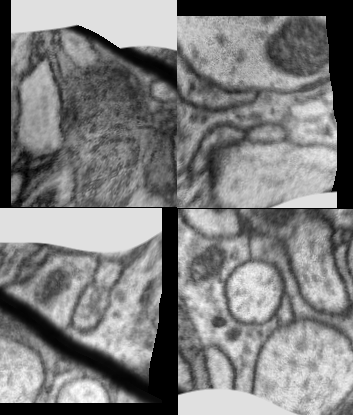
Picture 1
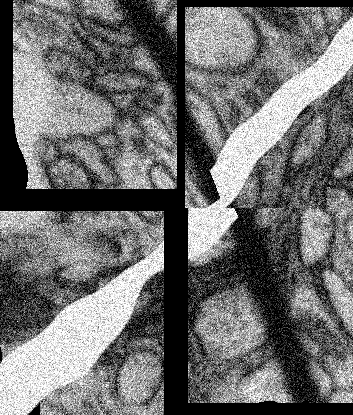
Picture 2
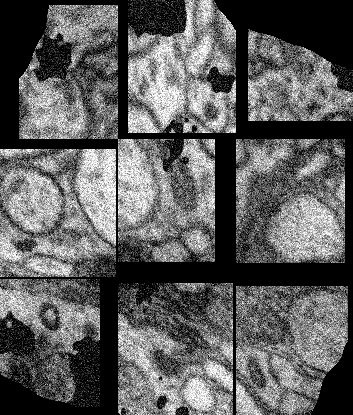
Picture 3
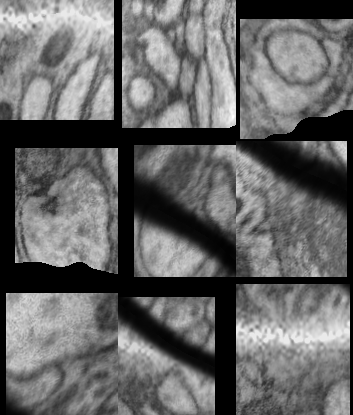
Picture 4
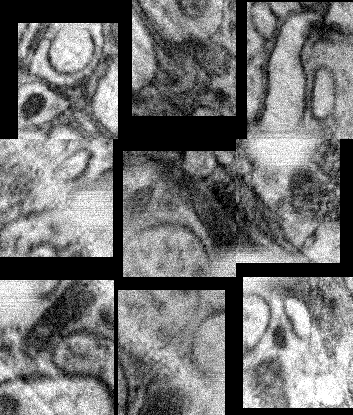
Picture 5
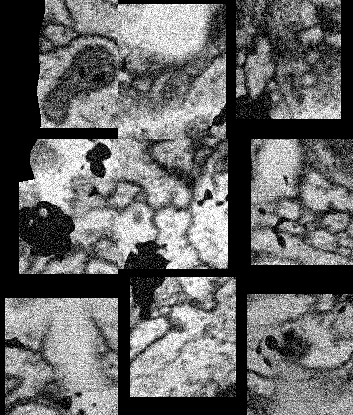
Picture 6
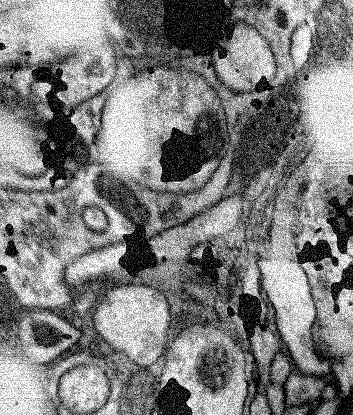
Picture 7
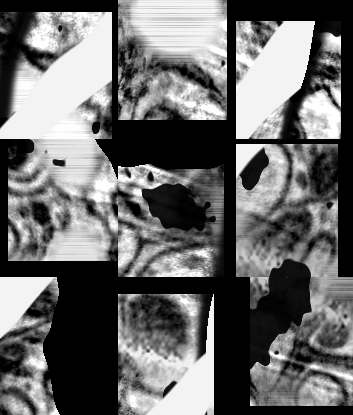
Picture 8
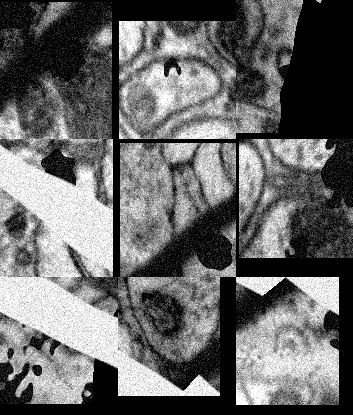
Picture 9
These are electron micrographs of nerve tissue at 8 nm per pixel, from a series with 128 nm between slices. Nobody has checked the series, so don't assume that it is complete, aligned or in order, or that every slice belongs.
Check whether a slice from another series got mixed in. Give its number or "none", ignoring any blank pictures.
6

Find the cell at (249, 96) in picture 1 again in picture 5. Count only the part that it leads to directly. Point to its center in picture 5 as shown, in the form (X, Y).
(82, 353)

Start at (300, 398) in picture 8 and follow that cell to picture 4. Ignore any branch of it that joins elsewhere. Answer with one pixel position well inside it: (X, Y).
(301, 58)

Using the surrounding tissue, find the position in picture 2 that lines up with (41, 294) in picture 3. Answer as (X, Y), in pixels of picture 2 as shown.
(352, 129)

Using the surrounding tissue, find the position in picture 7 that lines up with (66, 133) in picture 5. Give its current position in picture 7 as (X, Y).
(72, 303)

